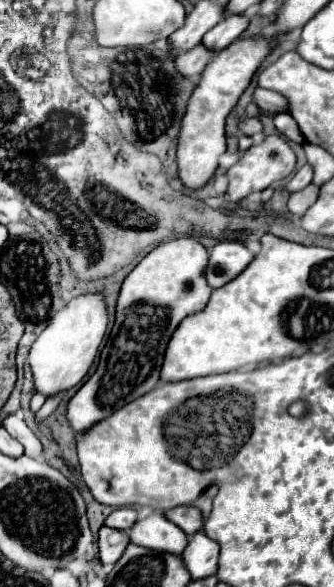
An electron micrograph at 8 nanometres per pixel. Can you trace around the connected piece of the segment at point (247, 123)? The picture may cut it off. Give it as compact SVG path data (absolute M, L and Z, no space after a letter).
M254 117L254 119L242 119L240 125L238 125L238 129L240 129L244 135L254 137L254 135L262 133L262 123L260 123L258 117Z

